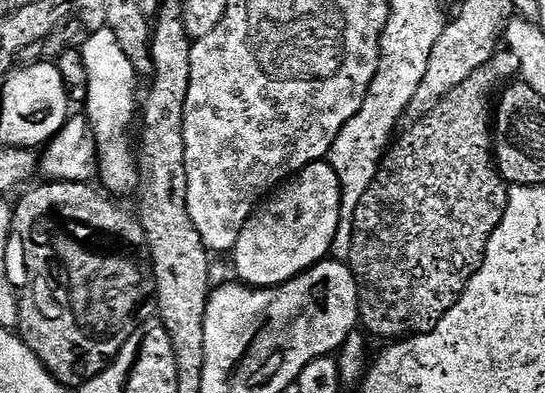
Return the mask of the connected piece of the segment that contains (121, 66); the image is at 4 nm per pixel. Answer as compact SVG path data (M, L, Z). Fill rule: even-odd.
M108 27L89 33L80 44L80 51L87 71L88 88L84 103L84 115L90 121L90 129L98 144L98 173L101 187L115 197L139 187L140 164L136 152L130 149L130 127L135 127L140 112L138 80L128 54L120 46L116 34Z

